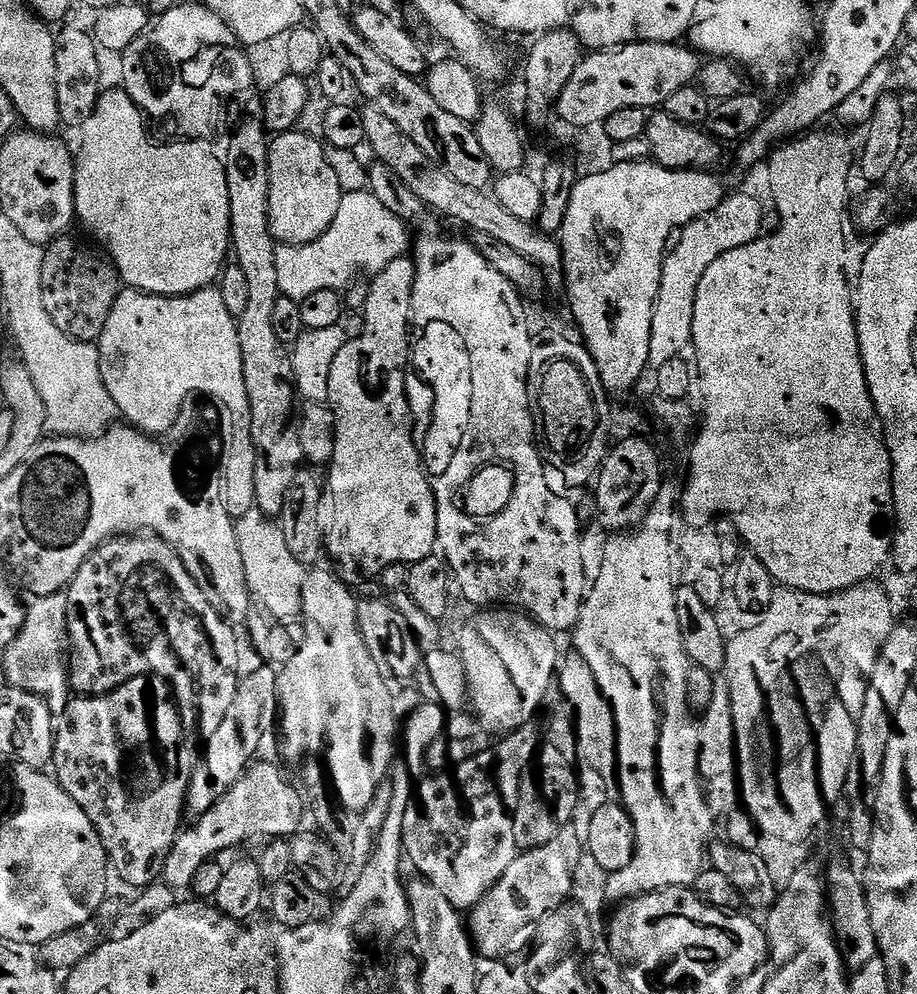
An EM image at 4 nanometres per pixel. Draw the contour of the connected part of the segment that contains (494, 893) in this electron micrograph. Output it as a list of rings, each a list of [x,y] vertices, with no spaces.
[[[569,826],[561,830],[558,838],[550,838],[546,846],[529,848],[521,851],[510,862],[506,874],[498,878],[498,882],[488,891],[481,900],[476,903],[476,907],[471,909],[466,920],[466,927],[471,935],[472,943],[481,957],[485,956],[488,962],[504,962],[508,956],[516,956],[520,951],[527,949],[536,939],[536,928],[546,919],[546,917],[563,908],[566,901],[572,894],[572,883],[574,882],[574,870],[578,870],[580,857],[585,855],[586,848],[582,843],[582,832],[576,826]]]

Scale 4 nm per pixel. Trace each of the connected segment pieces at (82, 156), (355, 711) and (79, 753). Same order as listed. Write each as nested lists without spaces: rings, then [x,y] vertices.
[[[117,90],[117,92],[101,91],[98,106],[94,106],[94,114],[90,114],[90,118],[82,129],[84,137],[80,140],[80,152],[78,148],[74,156],[76,162],[76,220],[93,236],[91,239],[107,255],[111,256],[112,261],[116,264],[116,269],[120,271],[121,281],[129,289],[148,292],[152,296],[189,296],[191,292],[197,292],[200,288],[215,285],[230,256],[232,227],[230,226],[228,170],[225,161],[221,157],[219,160],[208,149],[209,145],[204,142],[191,142],[188,146],[177,146],[174,150],[165,150],[164,152],[160,152],[156,146],[144,144],[144,132],[140,127],[143,117],[140,107],[128,97],[127,92],[123,90]]]
[[[313,567],[304,578],[300,607],[304,640],[293,651],[290,662],[279,669],[278,732],[280,730],[284,735],[284,748],[292,756],[303,757],[309,751],[308,747],[312,747],[312,750],[325,748],[328,751],[328,775],[332,778],[332,787],[340,803],[353,813],[360,814],[370,806],[379,784],[389,779],[390,769],[394,764],[392,755],[395,752],[397,755],[398,752],[398,718],[394,714],[394,688],[388,685],[389,677],[372,657],[362,638],[362,630],[358,626],[357,597],[352,597],[351,590],[334,573],[320,567]]]
[[[154,675],[139,676],[133,680],[128,680],[112,692],[106,692],[101,696],[80,696],[69,699],[68,708],[54,732],[51,767],[56,768],[56,772],[54,771],[56,783],[62,785],[66,794],[70,794],[70,798],[74,798],[78,802],[78,806],[82,806],[82,810],[90,818],[90,822],[94,822],[97,830],[101,834],[106,834],[104,848],[108,852],[109,865],[114,869],[115,875],[117,872],[126,883],[133,884],[136,890],[143,890],[148,885],[157,883],[163,877],[166,858],[185,823],[185,821],[183,822],[184,818],[186,819],[185,800],[188,787],[191,784],[191,776],[198,765],[198,756],[197,753],[196,756],[192,753],[192,748],[188,745],[188,740],[184,735],[186,735],[184,720],[180,716],[179,707],[173,697],[172,685],[163,680],[161,676]]]

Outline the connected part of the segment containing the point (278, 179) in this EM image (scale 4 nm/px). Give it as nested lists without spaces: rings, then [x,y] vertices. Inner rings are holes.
[[[300,131],[281,132],[268,146],[270,230],[280,244],[309,244],[322,238],[345,194],[326,158],[325,145]]]

